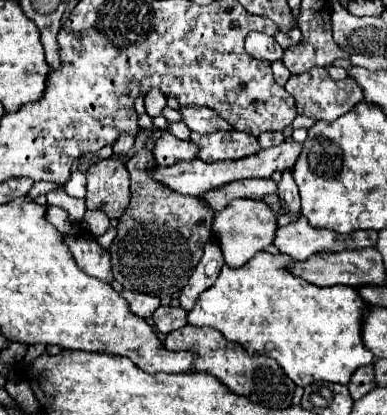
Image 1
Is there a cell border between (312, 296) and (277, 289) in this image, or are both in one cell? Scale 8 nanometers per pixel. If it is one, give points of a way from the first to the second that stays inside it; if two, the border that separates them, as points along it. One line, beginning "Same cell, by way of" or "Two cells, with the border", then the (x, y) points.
Same cell, by way of (295, 286), (279, 284)

